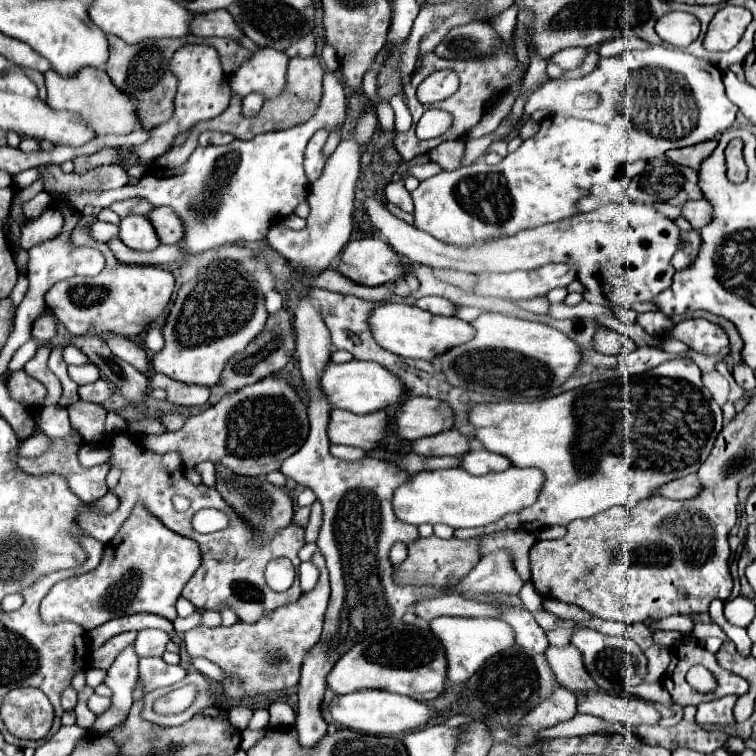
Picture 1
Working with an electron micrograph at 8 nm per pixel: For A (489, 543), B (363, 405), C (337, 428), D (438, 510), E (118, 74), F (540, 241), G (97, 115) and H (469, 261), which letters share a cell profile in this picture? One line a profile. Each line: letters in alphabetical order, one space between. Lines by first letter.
A
B
C
D
E
F H
G

